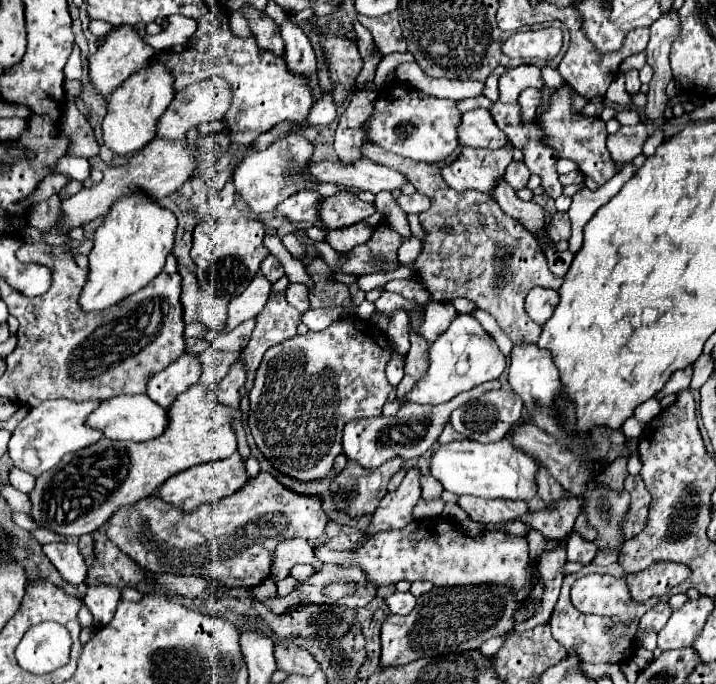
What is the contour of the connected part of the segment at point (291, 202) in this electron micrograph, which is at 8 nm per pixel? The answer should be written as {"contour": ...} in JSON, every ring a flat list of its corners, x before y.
{"contour":[[297,192,297,194,289,196,287,200,283,200,279,204,279,208,275,208,275,212,291,224,305,220,305,222,311,222,315,226,323,226,317,220,317,204,321,200,323,200,323,196,319,196,315,192]]}

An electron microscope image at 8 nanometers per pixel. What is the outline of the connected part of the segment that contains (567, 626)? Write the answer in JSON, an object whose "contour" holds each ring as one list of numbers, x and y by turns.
{"contour":[[575,574,565,576,563,580,563,588,559,594,559,602,549,618,549,626,553,630,553,636,559,644,563,644,567,648,567,652,577,652,581,656,581,660,585,662,593,662,593,664,603,664,603,662,611,662,611,664,621,664,625,660,629,660,633,656,633,636,637,630,637,622,629,622,629,626,625,628,619,620,611,620,611,618,601,618,597,620,597,630,595,630,595,614,583,614,579,610,575,610,573,602,569,602,569,590,575,582]]}

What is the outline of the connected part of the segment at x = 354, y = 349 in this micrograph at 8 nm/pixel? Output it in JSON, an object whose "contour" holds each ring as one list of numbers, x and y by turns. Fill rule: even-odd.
{"contour":[[353,316,335,320,321,332,309,330,307,334,299,334,271,346,257,368,255,382,249,392,249,430,259,450,277,470,297,480,325,478,331,472,335,456,341,454,341,432,347,420,381,416,381,408,393,390,385,376,389,360,391,344,385,332,371,322,363,322]]}

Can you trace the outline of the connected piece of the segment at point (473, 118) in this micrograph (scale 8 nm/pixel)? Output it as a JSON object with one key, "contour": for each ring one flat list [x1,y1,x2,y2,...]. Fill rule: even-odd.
{"contour":[[471,110,463,114,459,126,459,144,469,148,501,148,507,136,499,132,489,110]]}

